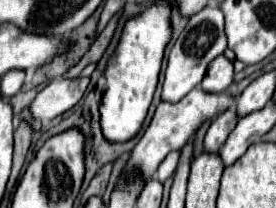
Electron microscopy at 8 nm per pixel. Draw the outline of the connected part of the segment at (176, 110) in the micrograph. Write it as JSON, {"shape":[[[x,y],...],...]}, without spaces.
{"shape":[[[193,88],[185,98],[181,98],[179,102],[171,104],[171,102],[161,102],[155,110],[155,116],[149,124],[149,128],[145,130],[145,134],[141,136],[141,140],[137,142],[137,146],[131,152],[129,164],[125,168],[125,172],[131,176],[131,172],[135,172],[135,168],[141,170],[141,174],[145,178],[151,178],[151,174],[157,170],[159,162],[171,152],[171,150],[179,150],[183,148],[189,138],[201,128],[203,122],[213,120],[215,116],[219,116],[221,112],[225,112],[227,108],[235,106],[235,98],[229,92],[219,92],[219,94],[209,94],[205,90]]]}

